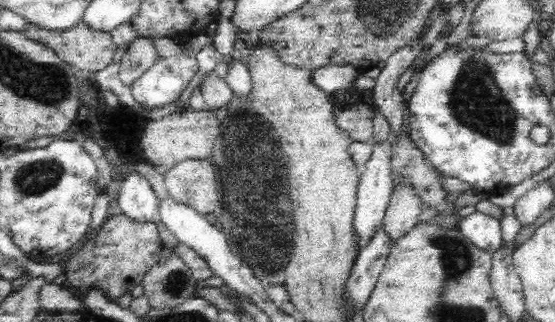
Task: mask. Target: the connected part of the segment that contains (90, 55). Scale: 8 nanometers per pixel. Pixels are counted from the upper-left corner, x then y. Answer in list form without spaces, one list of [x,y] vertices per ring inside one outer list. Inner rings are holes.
[[[86,21],[78,23],[76,27],[68,29],[68,31],[62,31],[62,33],[54,33],[54,31],[46,31],[46,29],[40,29],[40,27],[26,27],[24,29],[24,35],[28,37],[28,41],[36,41],[36,43],[42,43],[46,45],[48,49],[52,49],[60,61],[64,63],[72,63],[76,65],[80,71],[90,71],[90,73],[98,73],[102,69],[106,69],[108,65],[114,65],[114,57],[120,49],[120,45],[114,45],[114,39],[112,39],[112,33],[106,33],[106,31],[96,31],[92,29]]]

